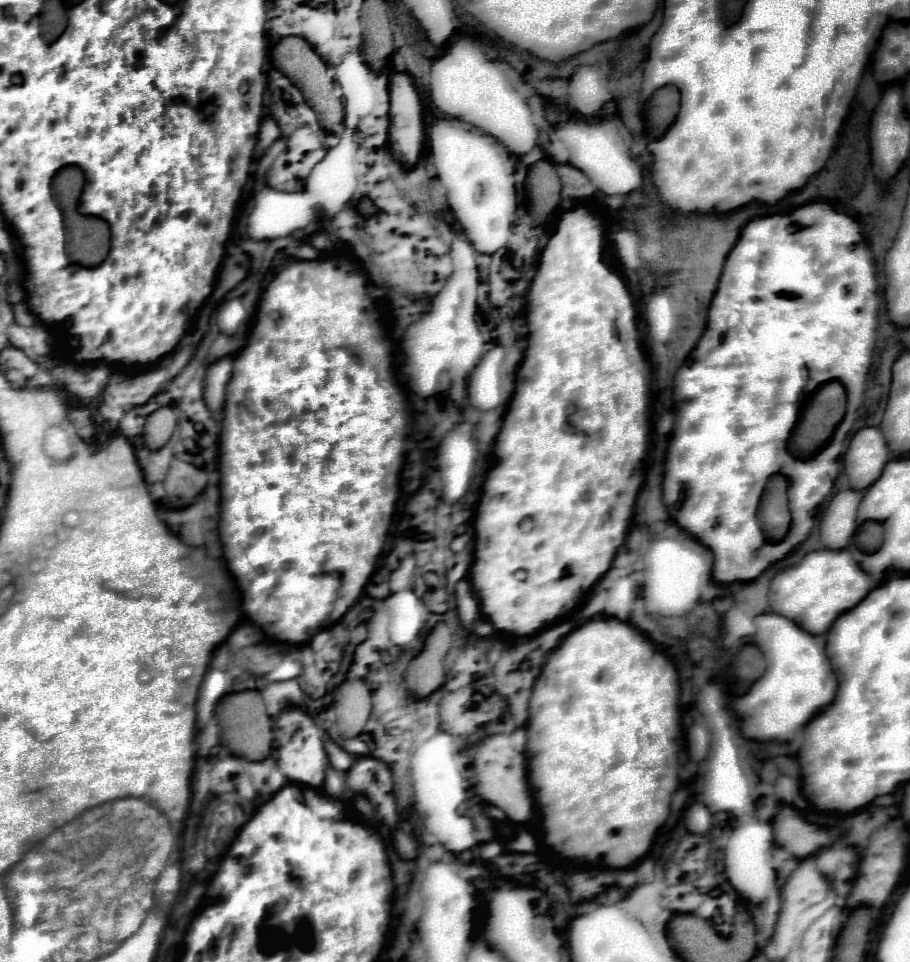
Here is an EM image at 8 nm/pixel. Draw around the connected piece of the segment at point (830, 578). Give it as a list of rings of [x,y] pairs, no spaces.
[[[849,549],[841,551],[813,551],[809,553],[797,567],[791,567],[779,573],[769,587],[769,605],[777,615],[785,615],[793,619],[793,623],[801,623],[805,631],[813,631],[813,635],[823,635],[833,625],[837,615],[853,609],[867,593],[875,589],[873,579],[861,571],[857,561],[851,557]]]

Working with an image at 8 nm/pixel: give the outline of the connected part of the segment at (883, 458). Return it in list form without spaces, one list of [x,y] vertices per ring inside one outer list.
[[[865,427],[853,439],[845,453],[845,475],[849,487],[863,491],[881,477],[881,467],[889,463],[889,447],[879,429]]]

